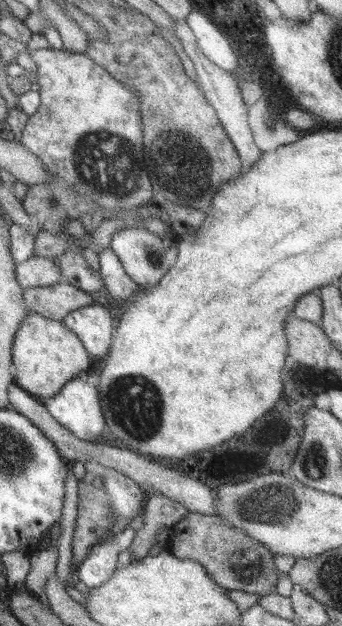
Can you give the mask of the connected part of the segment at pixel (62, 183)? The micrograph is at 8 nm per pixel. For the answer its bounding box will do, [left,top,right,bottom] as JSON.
[20,48,154,233]

